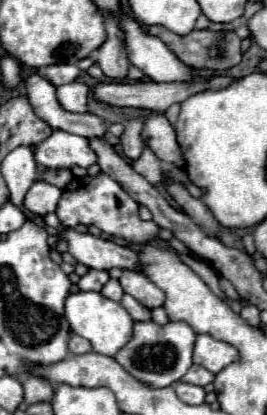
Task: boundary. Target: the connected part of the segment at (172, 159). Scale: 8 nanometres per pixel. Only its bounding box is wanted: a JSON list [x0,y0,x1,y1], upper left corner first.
[142,112,184,168]

